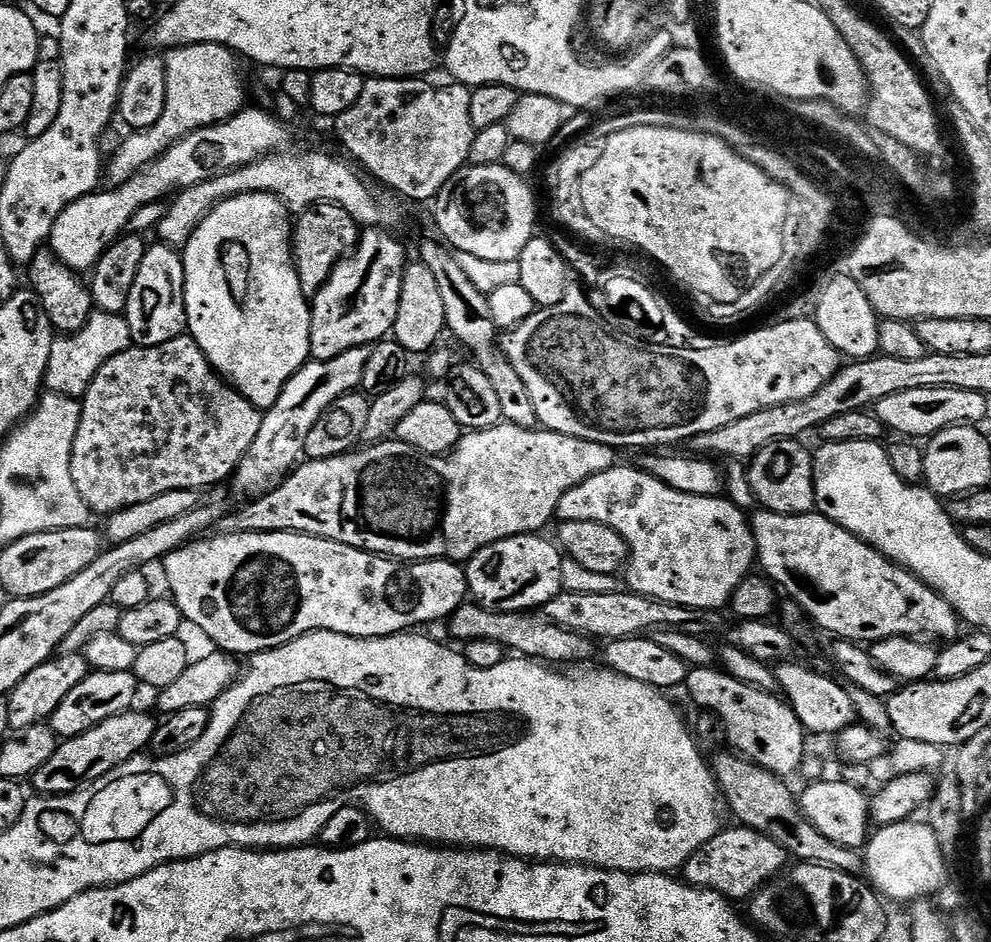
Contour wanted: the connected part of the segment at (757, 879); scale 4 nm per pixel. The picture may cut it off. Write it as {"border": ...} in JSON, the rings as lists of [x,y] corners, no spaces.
{"border":[[[743,826],[725,827],[706,846],[702,846],[684,863],[682,876],[697,888],[709,888],[728,897],[729,901],[747,901],[756,895],[770,880],[785,871],[790,857],[778,842],[766,838],[766,834]]]}

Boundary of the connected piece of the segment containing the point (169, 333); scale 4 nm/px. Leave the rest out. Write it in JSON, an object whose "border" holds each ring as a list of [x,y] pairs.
{"border":[[[159,242],[149,247],[142,266],[138,266],[138,275],[130,289],[130,302],[126,302],[122,315],[130,326],[133,345],[142,348],[162,346],[162,342],[185,335],[188,315],[184,305],[184,257],[177,249]]]}

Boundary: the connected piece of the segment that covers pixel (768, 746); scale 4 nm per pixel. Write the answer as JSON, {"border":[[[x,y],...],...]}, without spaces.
{"border":[[[716,666],[692,668],[686,681],[687,688],[688,696],[697,704],[697,709],[712,712],[721,719],[728,735],[727,743],[739,755],[781,778],[791,777],[791,772],[801,771],[806,759],[806,733],[802,722],[796,717],[786,699],[739,681]]]}

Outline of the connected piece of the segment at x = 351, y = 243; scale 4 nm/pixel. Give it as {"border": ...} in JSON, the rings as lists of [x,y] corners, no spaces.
{"border":[[[316,204],[295,217],[292,254],[305,296],[315,296],[316,291],[330,278],[334,266],[356,247],[361,231],[361,225],[337,204]]]}

